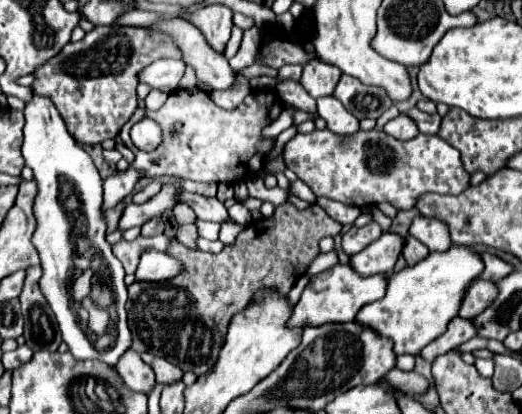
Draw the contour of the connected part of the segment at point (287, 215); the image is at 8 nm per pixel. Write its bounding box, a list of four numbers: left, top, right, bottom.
[127,201,343,375]

